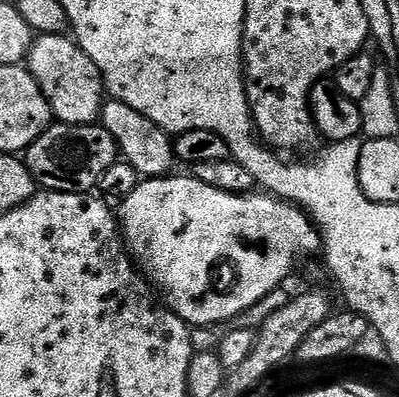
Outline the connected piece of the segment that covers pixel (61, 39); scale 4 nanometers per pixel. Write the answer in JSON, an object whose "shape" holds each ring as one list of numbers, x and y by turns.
{"shape":[[58,33,37,36,28,50,26,68,38,83,57,122,66,125,91,125,99,122,100,111,106,100,104,81,90,55,86,55,86,51,82,51,71,36]]}

